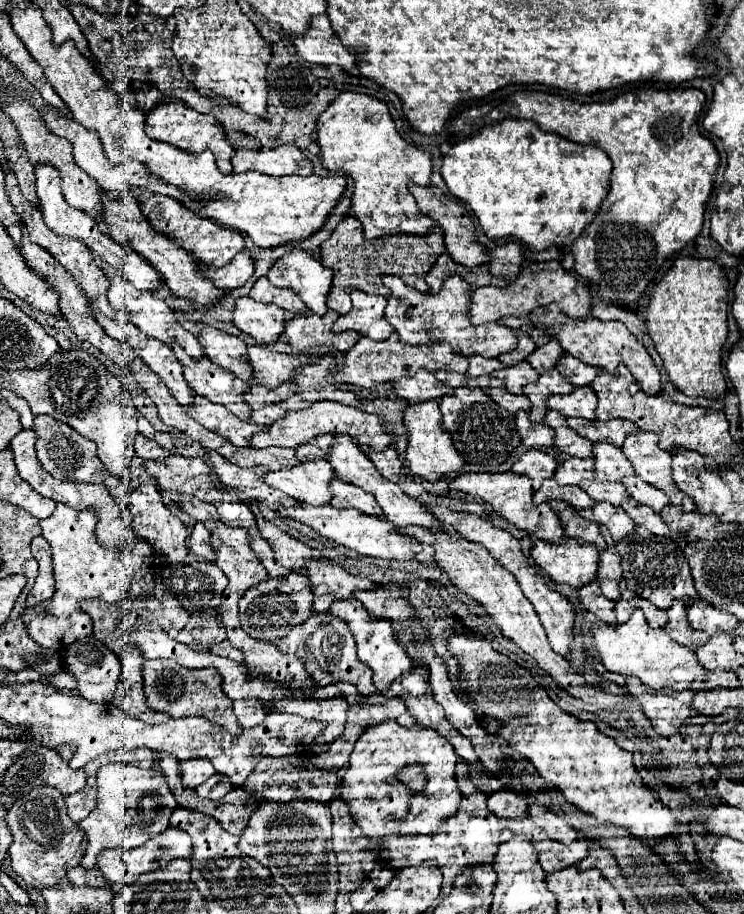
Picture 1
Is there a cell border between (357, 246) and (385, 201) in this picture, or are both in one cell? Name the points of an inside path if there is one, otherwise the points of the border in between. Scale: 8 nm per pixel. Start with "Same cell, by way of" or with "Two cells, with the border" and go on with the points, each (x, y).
Two cells, with the border (352, 213), (361, 221), (362, 235), (367, 240), (375, 240), (378, 237), (392, 236), (398, 233), (425, 236), (437, 227)

